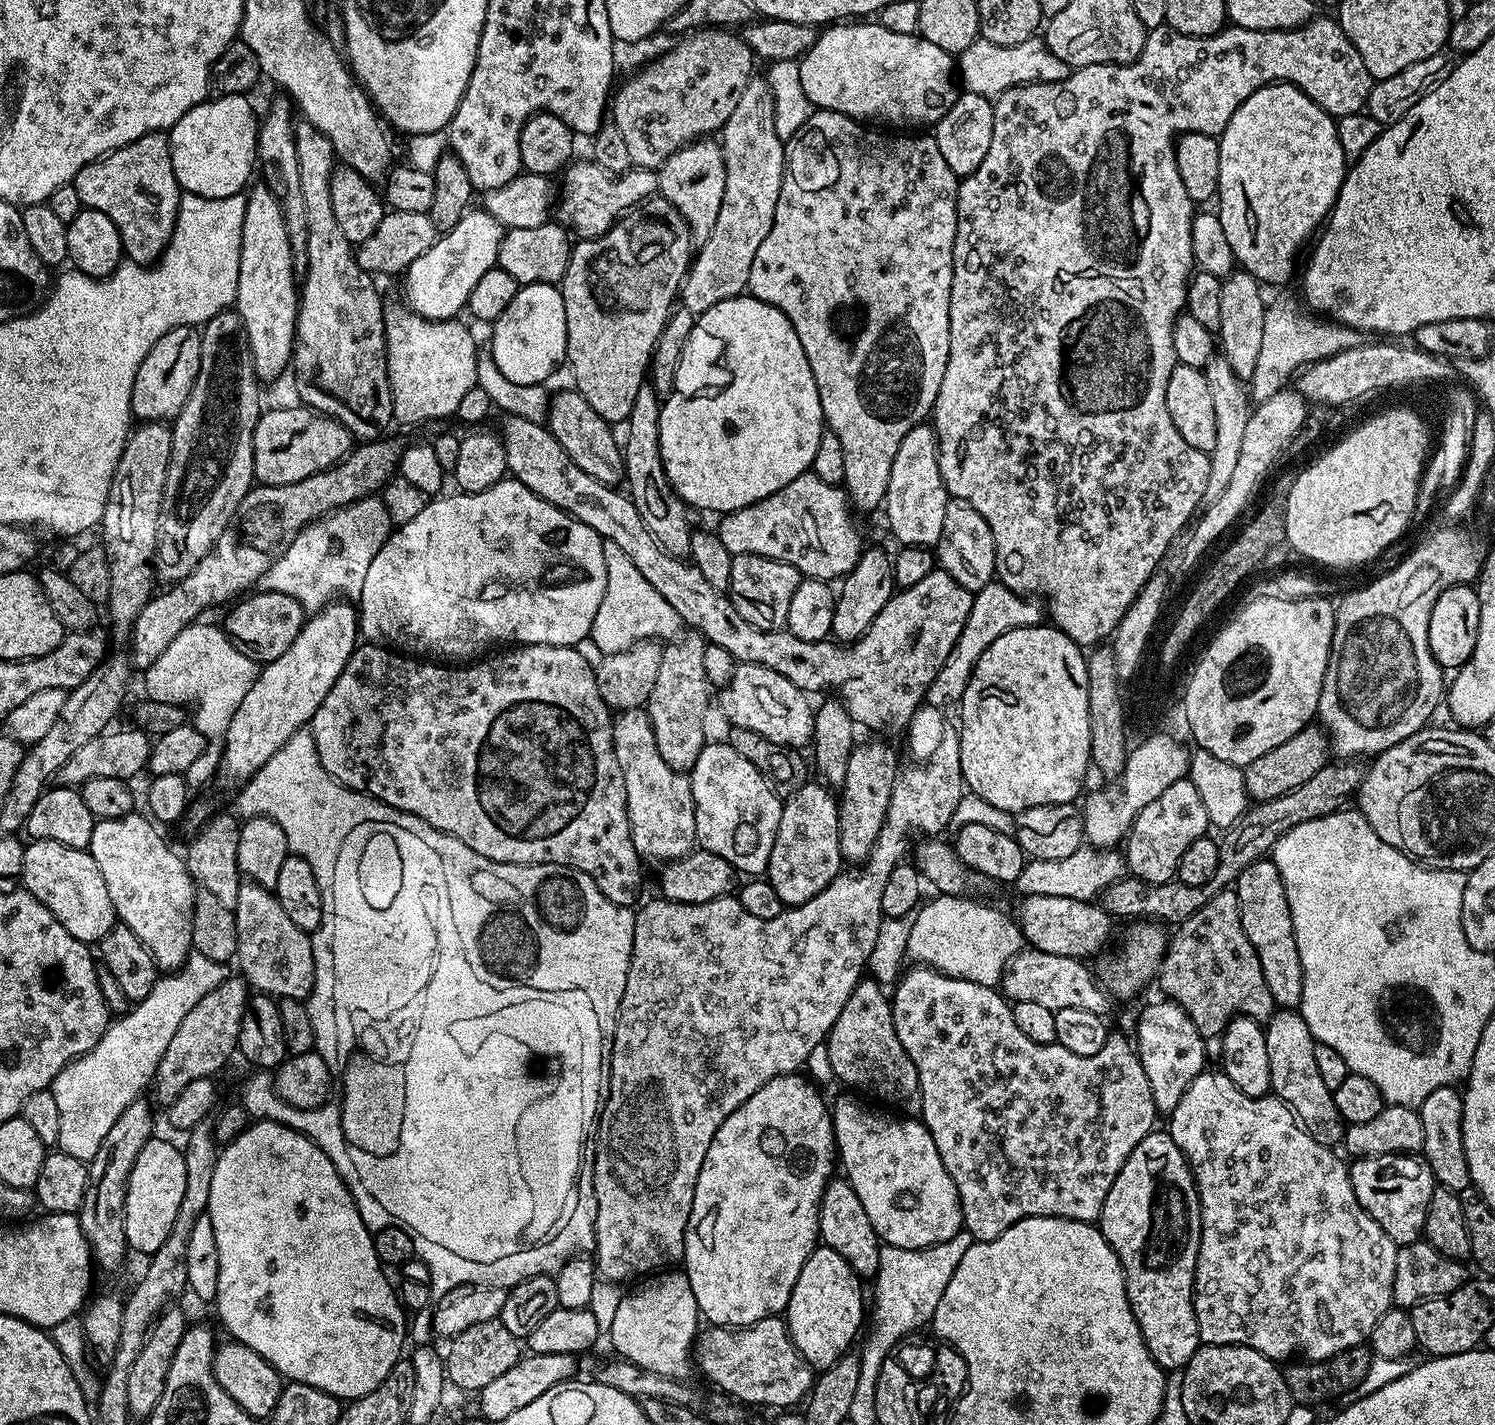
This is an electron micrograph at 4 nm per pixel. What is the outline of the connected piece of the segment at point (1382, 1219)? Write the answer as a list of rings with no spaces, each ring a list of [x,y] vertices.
[[[1406,1152],[1361,1156],[1351,1161],[1350,1171],[1358,1202],[1397,1246],[1413,1244],[1423,1237],[1426,1210],[1434,1187],[1427,1160]]]

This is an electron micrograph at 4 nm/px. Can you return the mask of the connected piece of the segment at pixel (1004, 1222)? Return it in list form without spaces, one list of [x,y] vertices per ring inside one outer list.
[[[927,966],[910,968],[901,975],[894,988],[896,993],[893,991],[890,996],[894,1030],[898,1034],[898,1042],[902,1042],[906,1054],[910,1054],[910,1062],[914,1062],[918,1070],[918,1082],[922,1090],[922,1123],[934,1138],[934,1146],[938,1146],[942,1166],[946,1166],[958,1190],[960,1209],[964,1215],[963,1227],[972,1235],[973,1241],[998,1238],[1003,1232],[1010,1230],[1010,1226],[1031,1216],[1061,1216],[1063,1220],[1099,1221],[1106,1194],[1110,1194],[1110,1186],[1114,1186],[1118,1170],[1122,1170],[1134,1146],[1138,1146],[1138,1142],[1142,1142],[1142,1138],[1146,1138],[1157,1127],[1158,1113],[1150,1094],[1150,1082],[1146,1082],[1146,1070],[1142,1070],[1142,1062],[1133,1041],[1129,1037],[1127,1040],[1124,1036],[1110,1034],[1098,1054],[1085,1056],[1074,1054],[1058,1043],[1030,1042],[1030,1038],[1026,1038],[1026,1034],[1022,1034],[1022,1030],[1018,1030],[1018,1025],[1014,1023],[1012,1004],[996,988],[954,978]]]

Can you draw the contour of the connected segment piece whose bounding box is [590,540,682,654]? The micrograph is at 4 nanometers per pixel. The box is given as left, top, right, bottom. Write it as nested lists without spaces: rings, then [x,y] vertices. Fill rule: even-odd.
[[[609,540],[604,541],[604,557],[606,558],[606,594],[602,594],[602,606],[598,606],[598,614],[594,614],[594,622],[590,633],[591,643],[596,643],[597,653],[624,652],[636,644],[645,642],[667,642],[682,632],[678,614],[674,614],[674,606],[642,578],[626,553],[618,550],[618,546]]]

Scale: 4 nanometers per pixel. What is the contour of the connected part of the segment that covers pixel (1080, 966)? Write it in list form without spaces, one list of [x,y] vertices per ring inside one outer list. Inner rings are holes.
[[[1028,946],[1016,953],[1008,961],[1004,977],[999,982],[1003,995],[1012,1002],[1038,1002],[1046,1010],[1090,1010],[1090,1014],[1102,1017],[1109,1015],[1113,997],[1105,992],[1091,967],[1087,968],[1083,959],[1062,954],[1046,954],[1042,950]]]

